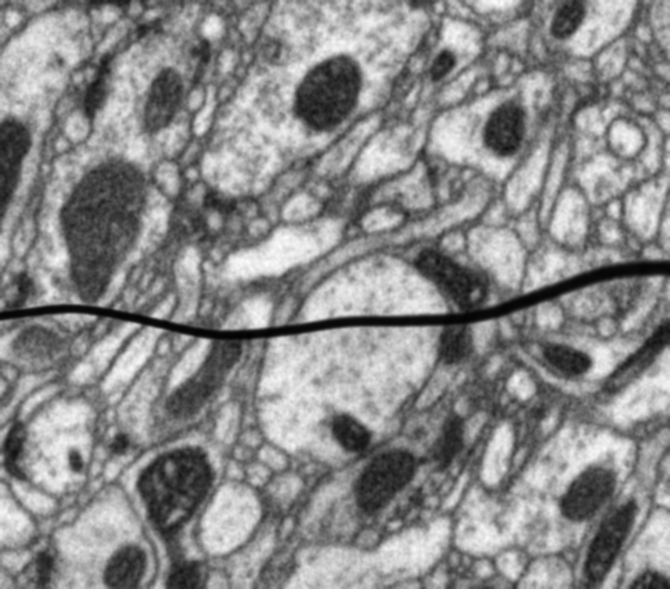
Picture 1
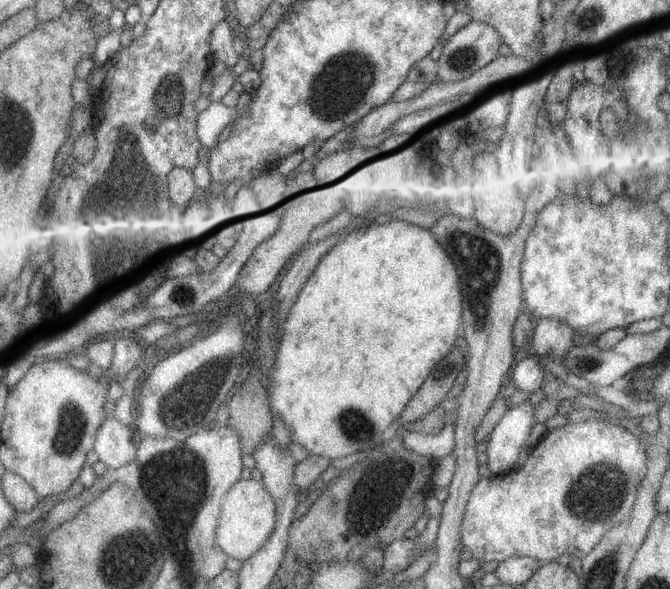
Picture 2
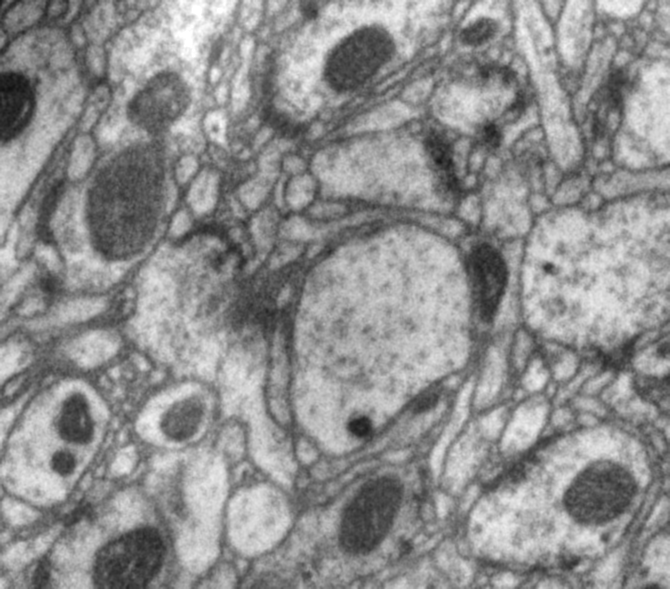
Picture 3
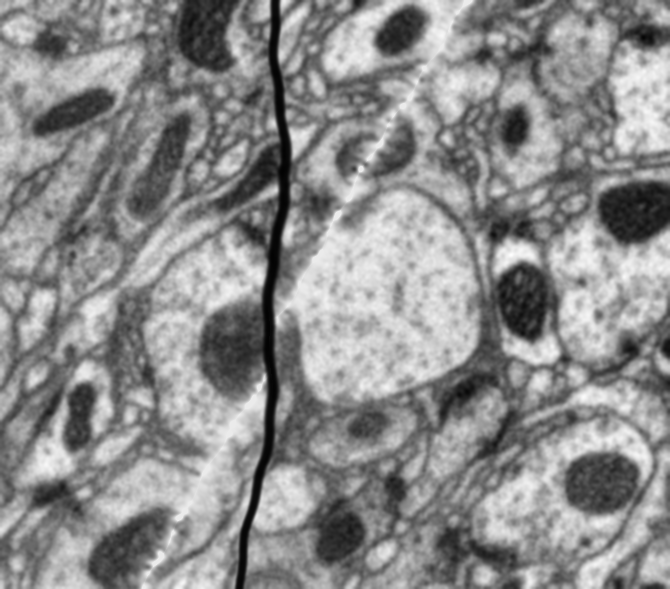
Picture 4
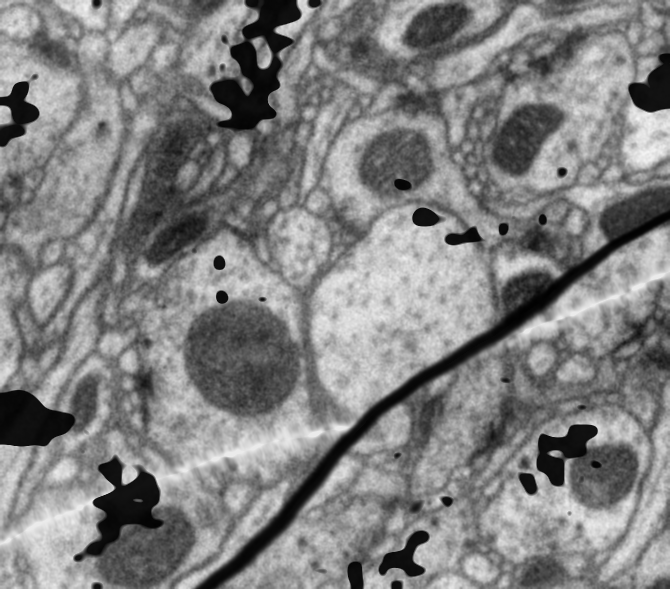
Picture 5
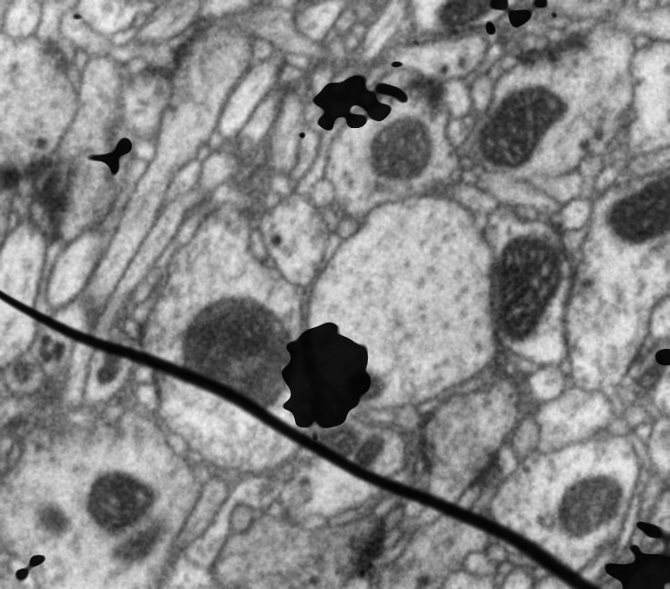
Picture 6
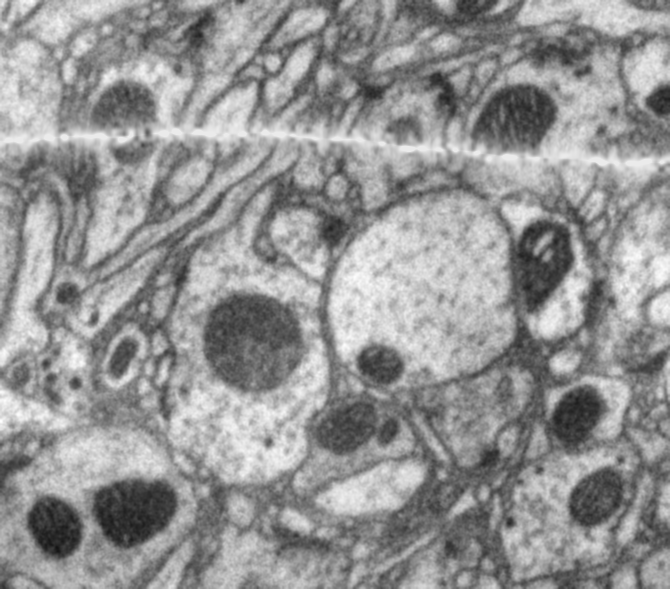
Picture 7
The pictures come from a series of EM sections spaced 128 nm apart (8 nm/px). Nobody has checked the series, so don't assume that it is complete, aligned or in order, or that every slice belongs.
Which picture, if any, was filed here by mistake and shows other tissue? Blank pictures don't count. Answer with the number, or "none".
none

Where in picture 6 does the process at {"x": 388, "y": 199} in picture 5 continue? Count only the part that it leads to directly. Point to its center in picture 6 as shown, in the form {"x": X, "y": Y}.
{"x": 400, "y": 148}

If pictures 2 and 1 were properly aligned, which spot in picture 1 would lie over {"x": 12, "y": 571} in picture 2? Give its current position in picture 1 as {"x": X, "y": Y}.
{"x": 12, "y": 578}

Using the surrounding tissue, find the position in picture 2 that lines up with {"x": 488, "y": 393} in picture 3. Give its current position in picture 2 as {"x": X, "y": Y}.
{"x": 488, "y": 381}

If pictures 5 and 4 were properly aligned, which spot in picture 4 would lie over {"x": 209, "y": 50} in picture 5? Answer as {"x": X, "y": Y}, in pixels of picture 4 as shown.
{"x": 222, "y": 48}

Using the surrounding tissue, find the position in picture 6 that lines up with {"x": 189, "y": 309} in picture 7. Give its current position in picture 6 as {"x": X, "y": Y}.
{"x": 177, "y": 320}

